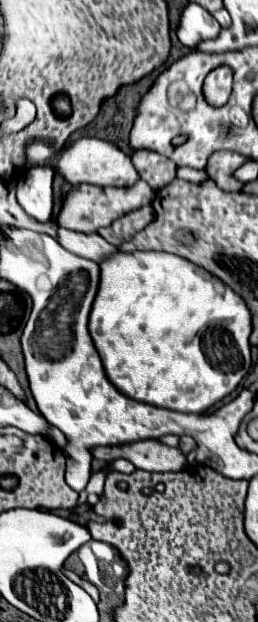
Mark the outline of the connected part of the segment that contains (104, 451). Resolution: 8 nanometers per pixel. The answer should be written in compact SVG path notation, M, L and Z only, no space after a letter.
M156 439L123 447L93 447L91 455L101 461L123 457L129 459L137 469L145 471L179 471L185 465L185 455L179 449L165 447Z

